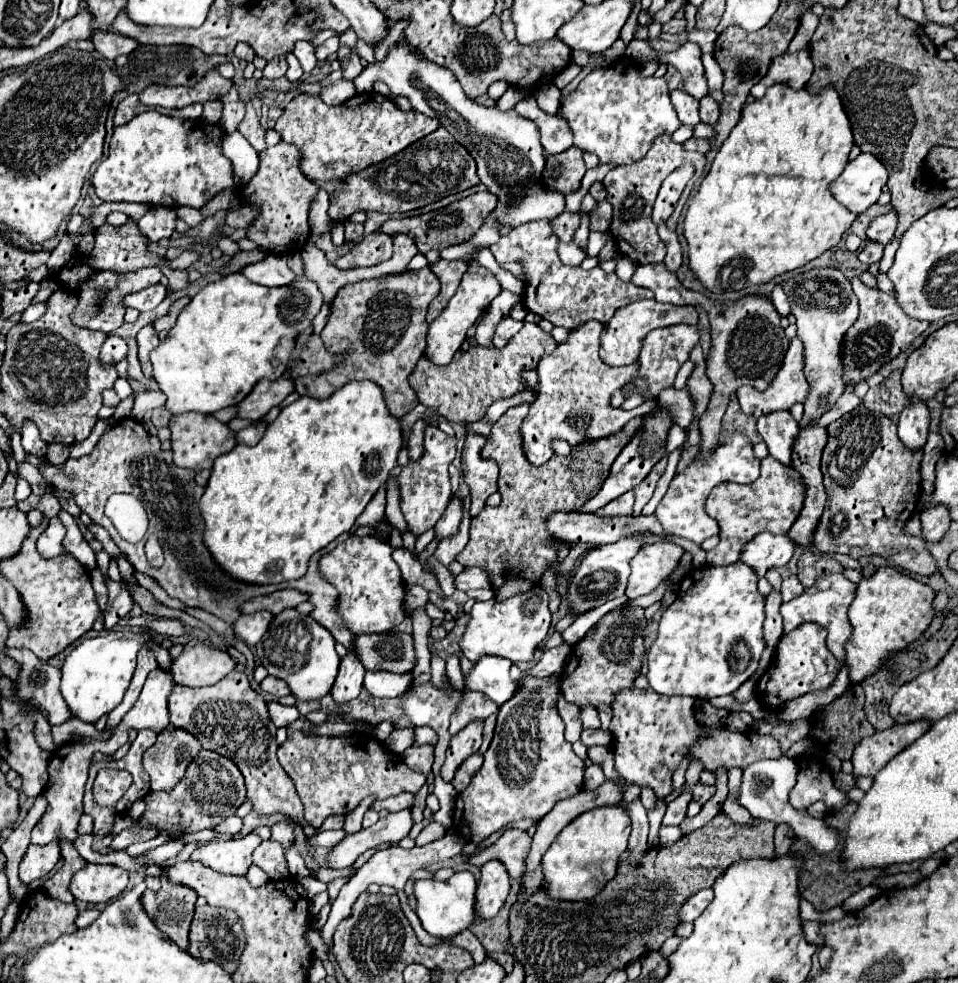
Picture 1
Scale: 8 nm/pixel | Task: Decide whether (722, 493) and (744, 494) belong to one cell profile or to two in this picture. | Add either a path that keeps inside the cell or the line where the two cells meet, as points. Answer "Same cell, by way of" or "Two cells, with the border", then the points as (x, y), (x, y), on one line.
Same cell, by way of (733, 495)

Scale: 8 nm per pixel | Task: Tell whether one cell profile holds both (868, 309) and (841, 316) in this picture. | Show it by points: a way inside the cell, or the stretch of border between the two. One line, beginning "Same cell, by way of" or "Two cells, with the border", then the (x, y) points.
Two cells, with the border (846, 387), (842, 379), (843, 367), (840, 349), (845, 332), (859, 317), (859, 301), (857, 295), (853, 292), (850, 279)

